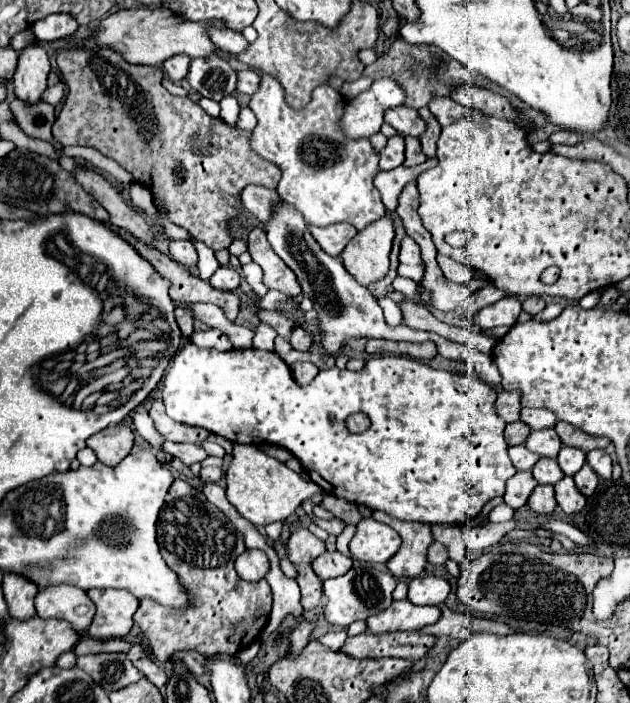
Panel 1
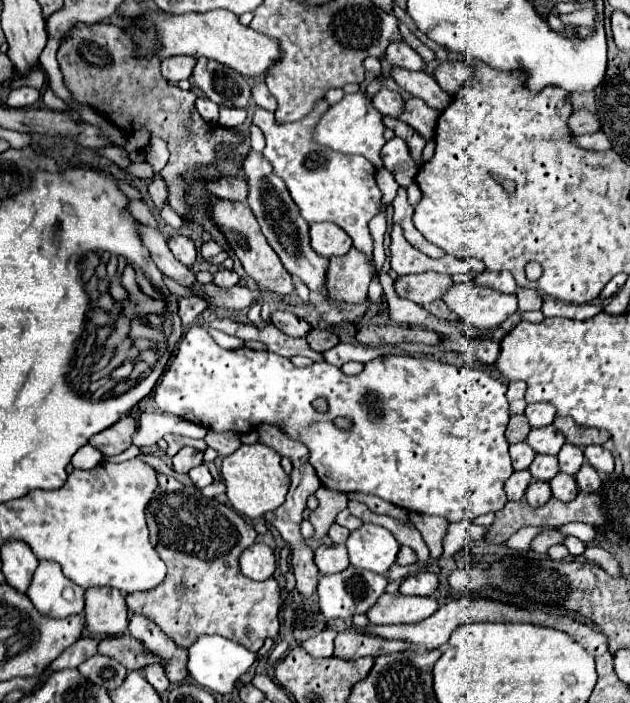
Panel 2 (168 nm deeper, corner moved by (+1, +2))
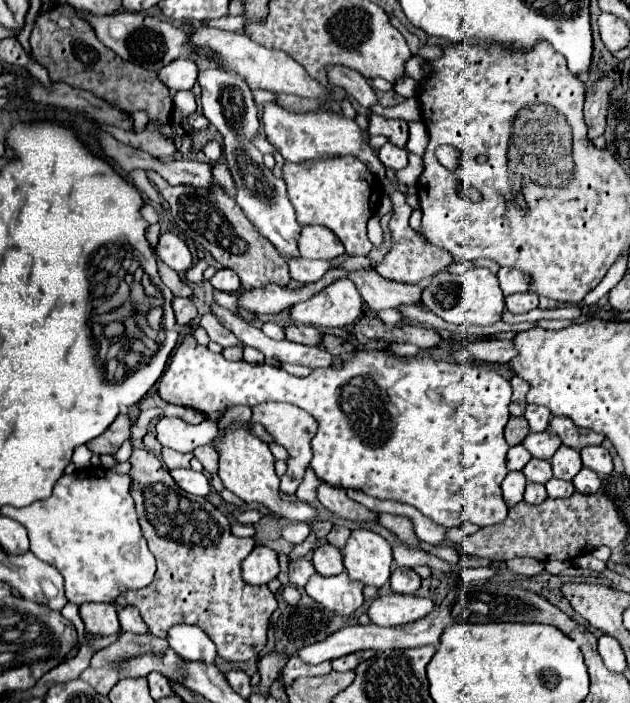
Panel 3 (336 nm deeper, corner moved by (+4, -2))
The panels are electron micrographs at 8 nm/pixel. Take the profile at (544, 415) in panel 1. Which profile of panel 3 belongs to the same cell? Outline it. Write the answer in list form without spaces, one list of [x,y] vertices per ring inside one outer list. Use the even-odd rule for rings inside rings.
[[[528,404],[524,416],[526,416],[528,424],[530,424],[530,432],[542,432],[542,430],[548,428],[548,422],[550,422],[550,410],[546,410],[544,406]]]

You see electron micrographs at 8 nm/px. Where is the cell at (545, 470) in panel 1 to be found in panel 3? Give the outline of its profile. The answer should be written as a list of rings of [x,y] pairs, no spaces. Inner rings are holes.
[[[532,458],[526,468],[522,470],[528,482],[538,482],[538,484],[546,484],[552,478],[552,466],[548,460],[538,460]]]

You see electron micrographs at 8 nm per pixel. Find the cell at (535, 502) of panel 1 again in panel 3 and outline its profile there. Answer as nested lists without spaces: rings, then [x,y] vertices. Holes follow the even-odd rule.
[[[532,482],[526,484],[524,502],[528,502],[528,504],[540,504],[540,502],[544,502],[546,498],[548,498],[548,494],[546,494],[546,488],[544,488],[544,486],[532,484]]]

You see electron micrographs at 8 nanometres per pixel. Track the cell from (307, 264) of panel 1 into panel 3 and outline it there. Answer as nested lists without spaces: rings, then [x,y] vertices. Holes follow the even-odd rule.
[[[218,66],[202,68],[198,74],[198,84],[202,88],[204,116],[224,136],[224,158],[228,162],[228,168],[238,188],[236,202],[240,204],[244,214],[254,222],[260,234],[266,236],[282,256],[286,258],[300,256],[296,244],[298,244],[302,226],[296,222],[294,208],[286,196],[286,184],[284,180],[278,180],[264,166],[262,152],[252,144],[252,138],[258,136],[260,120],[258,120],[258,108],[256,108],[254,98],[250,96],[248,84],[238,74],[218,68]]]

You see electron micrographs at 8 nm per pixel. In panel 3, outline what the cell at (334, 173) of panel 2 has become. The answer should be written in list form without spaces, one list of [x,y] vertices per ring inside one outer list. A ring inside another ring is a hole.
[[[354,156],[310,160],[302,164],[284,164],[284,180],[288,186],[288,198],[296,210],[296,220],[302,226],[322,225],[338,234],[350,256],[364,256],[374,246],[366,234],[366,222],[372,216],[372,208],[380,200],[380,184],[376,188],[376,176]]]

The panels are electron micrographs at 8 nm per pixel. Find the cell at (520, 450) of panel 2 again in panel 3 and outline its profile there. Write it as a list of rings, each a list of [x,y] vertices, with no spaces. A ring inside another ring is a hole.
[[[518,444],[508,450],[506,466],[508,466],[508,470],[522,470],[526,466],[526,462],[530,462],[530,458],[532,458],[530,452],[522,444]]]

